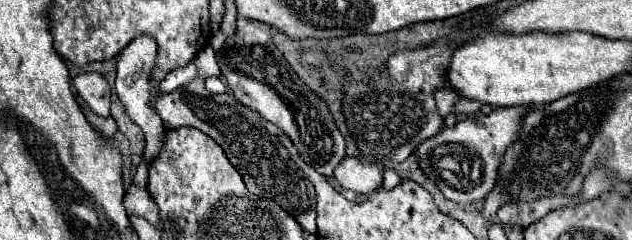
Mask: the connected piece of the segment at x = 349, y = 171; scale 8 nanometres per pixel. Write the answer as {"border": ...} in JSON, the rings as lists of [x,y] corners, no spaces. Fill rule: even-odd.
{"border":[[[346,157],[340,161],[340,167],[336,167],[334,177],[344,189],[350,189],[358,195],[370,195],[382,183],[382,167],[374,167],[370,163]]]}

